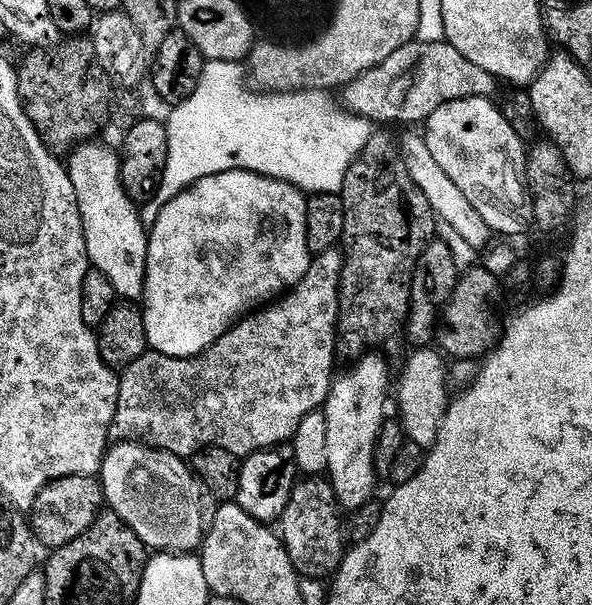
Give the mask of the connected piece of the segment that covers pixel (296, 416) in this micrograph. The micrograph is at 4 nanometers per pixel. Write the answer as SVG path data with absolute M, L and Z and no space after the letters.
M338 246L314 252L309 269L305 269L305 277L301 277L301 281L297 281L286 293L278 296L274 301L252 310L232 323L224 335L217 337L215 343L209 344L198 355L197 362L203 366L203 443L206 447L224 447L225 450L236 457L252 455L252 453L262 450L264 447L274 447L290 440L297 429L297 425L301 425L301 417L305 417L305 413L322 408L333 378L331 366L335 363L335 339L337 343L339 325L339 274L343 268L343 257L344 252Z

